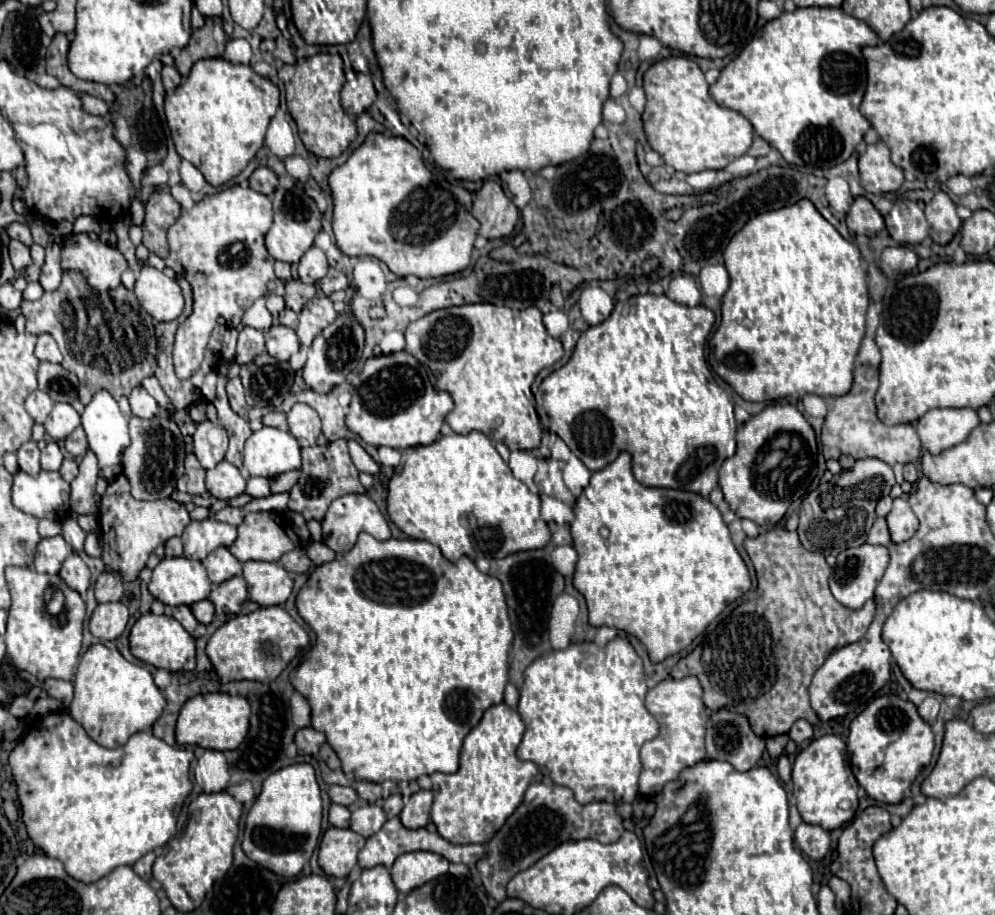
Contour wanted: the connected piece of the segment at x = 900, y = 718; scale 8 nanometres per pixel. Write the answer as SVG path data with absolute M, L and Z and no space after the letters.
M888 694L870 702L852 720L846 748L852 772L866 794L884 804L898 804L910 790L910 784L916 780L920 770L930 764L934 752L934 734L930 724L920 718L912 702Z

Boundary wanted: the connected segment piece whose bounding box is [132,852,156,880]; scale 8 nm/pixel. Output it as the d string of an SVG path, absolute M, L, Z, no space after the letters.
M148 852L146 856L142 856L142 858L132 866L134 872L136 872L140 878L150 880L150 878L152 878L152 864L154 864L154 858L156 858L154 852Z

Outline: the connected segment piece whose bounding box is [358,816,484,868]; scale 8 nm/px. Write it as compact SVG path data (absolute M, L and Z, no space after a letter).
M390 818L376 834L372 834L368 840L366 840L366 846L360 850L358 854L358 866L360 868L372 868L372 866L386 866L390 868L392 862L404 854L404 852L414 852L414 850L428 850L428 852L436 852L444 858L448 858L450 862L464 862L464 864L476 864L478 858L484 856L484 846L482 844L452 844L448 842L446 838L442 838L440 834L432 834L428 832L426 828L418 828L418 830L408 830L402 826L400 818Z

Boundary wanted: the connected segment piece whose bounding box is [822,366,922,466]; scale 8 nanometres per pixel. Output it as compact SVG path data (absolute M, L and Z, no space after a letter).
M866 366L864 370L854 370L854 384L848 394L826 398L828 414L826 414L824 426L822 426L824 458L838 460L842 454L850 454L858 460L858 458L872 456L872 458L880 458L880 460L888 462L890 466L894 466L898 462L900 464L916 462L920 458L922 444L920 444L920 438L912 424L886 426L876 416L876 404L874 404L876 390L878 390L878 370L874 366Z

